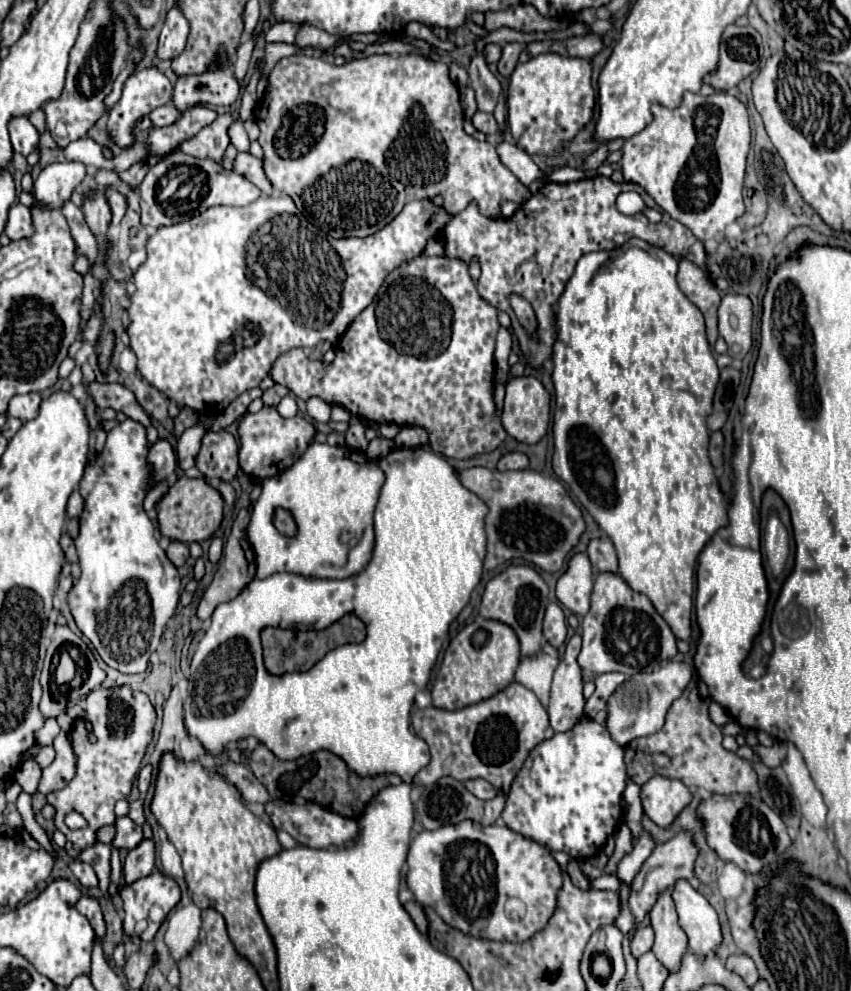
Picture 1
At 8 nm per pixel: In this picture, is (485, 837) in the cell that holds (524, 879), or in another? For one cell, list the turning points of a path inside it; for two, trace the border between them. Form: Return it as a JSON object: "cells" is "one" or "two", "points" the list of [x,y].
{"cells":"one","points":[[499,853]]}

